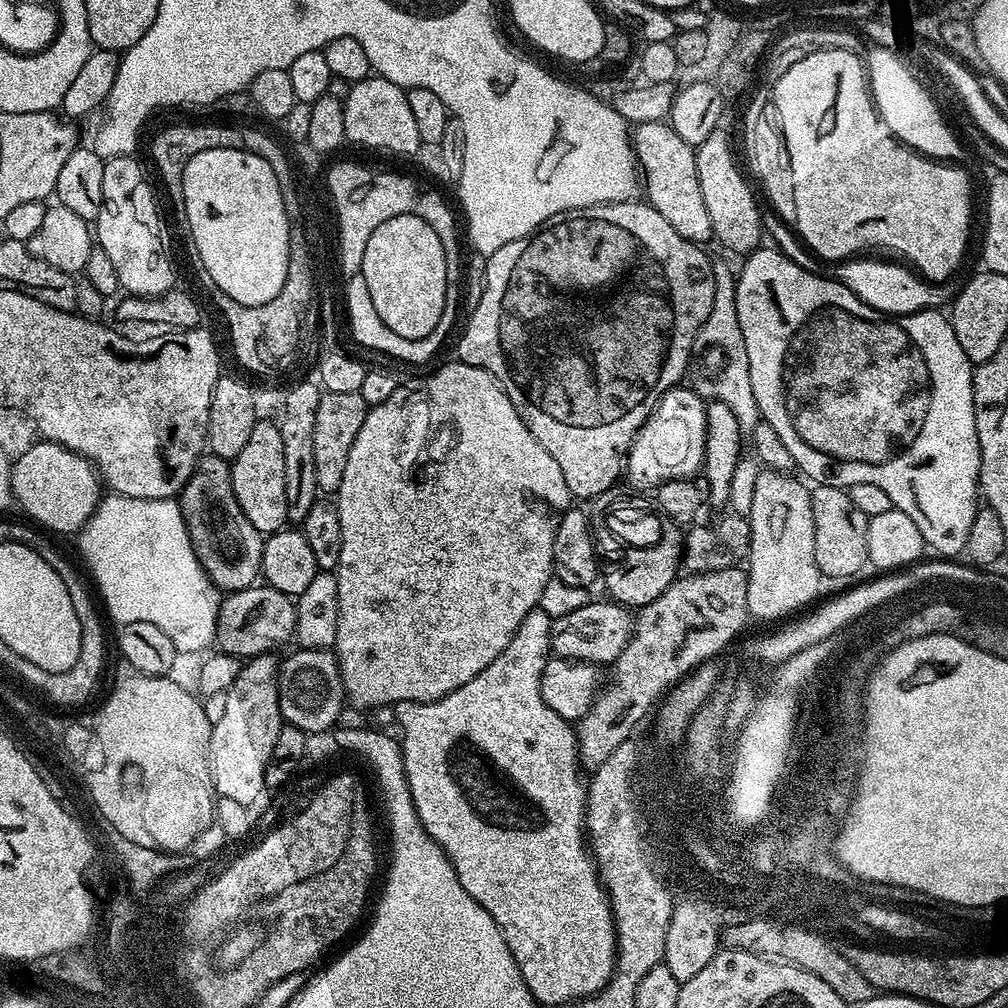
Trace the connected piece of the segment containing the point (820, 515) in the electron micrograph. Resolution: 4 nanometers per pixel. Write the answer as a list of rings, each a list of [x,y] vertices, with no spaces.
[[[816,484],[811,489],[812,513],[814,514],[814,550],[821,577],[833,576],[844,580],[847,576],[856,576],[868,564],[866,550],[866,530],[870,519],[854,502],[850,502],[847,491],[834,486]]]

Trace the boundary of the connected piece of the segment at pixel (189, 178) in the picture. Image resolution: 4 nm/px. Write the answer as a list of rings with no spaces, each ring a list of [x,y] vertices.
[[[244,148],[202,150],[202,154],[194,154],[194,158],[186,162],[179,199],[184,203],[192,244],[200,255],[205,274],[216,283],[215,291],[223,292],[242,306],[262,306],[270,302],[286,282],[291,234],[287,203],[282,198],[282,190],[278,186],[278,178],[274,178],[270,162]]]

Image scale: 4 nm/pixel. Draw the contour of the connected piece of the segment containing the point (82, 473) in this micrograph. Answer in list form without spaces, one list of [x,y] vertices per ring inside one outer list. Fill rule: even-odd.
[[[41,439],[32,445],[30,450],[15,457],[12,465],[12,494],[15,503],[20,504],[20,508],[32,520],[37,520],[41,524],[41,529],[49,528],[52,532],[72,532],[79,533],[94,514],[94,510],[99,506],[102,499],[102,481],[91,460],[80,456],[77,452],[64,448],[61,444],[55,444],[52,440]]]

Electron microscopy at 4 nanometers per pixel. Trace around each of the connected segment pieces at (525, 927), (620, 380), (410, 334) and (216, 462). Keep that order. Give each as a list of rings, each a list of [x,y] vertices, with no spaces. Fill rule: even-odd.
[[[537,606],[522,618],[522,624],[510,638],[506,650],[482,670],[466,686],[458,686],[450,694],[442,698],[432,700],[428,704],[415,704],[409,700],[402,700],[395,705],[396,720],[404,731],[404,740],[399,741],[400,751],[404,754],[404,769],[410,786],[412,801],[416,807],[418,818],[430,834],[430,838],[446,854],[446,858],[454,866],[454,874],[458,882],[494,918],[494,922],[502,930],[506,942],[510,946],[510,954],[514,954],[514,962],[518,962],[518,970],[530,990],[530,994],[536,999],[537,1005],[544,1004],[568,1004],[586,996],[592,996],[600,992],[608,985],[613,970],[616,968],[616,921],[612,919],[612,903],[608,901],[608,893],[600,883],[600,874],[596,870],[596,862],[590,855],[589,845],[586,843],[586,825],[584,813],[588,807],[588,790],[585,777],[580,777],[582,765],[580,763],[580,746],[576,739],[576,729],[569,721],[564,720],[544,701],[544,695],[540,692],[544,668],[548,665],[552,652],[552,622],[550,617]]]
[[[633,198],[623,200],[617,204],[596,204],[593,208],[572,208],[568,212],[562,214],[554,214],[545,224],[540,225],[531,236],[523,236],[521,240],[514,242],[506,242],[506,246],[502,246],[498,250],[494,250],[494,254],[487,257],[484,268],[484,284],[482,284],[482,294],[479,302],[471,309],[472,317],[468,320],[468,325],[464,328],[464,333],[460,336],[460,345],[457,346],[456,352],[459,363],[469,364],[475,368],[485,368],[490,375],[500,383],[500,387],[504,389],[504,393],[510,398],[510,402],[516,411],[519,412],[524,420],[524,425],[528,427],[534,434],[534,438],[546,450],[546,454],[550,454],[550,458],[554,458],[554,462],[558,462],[558,467],[562,469],[562,478],[566,478],[566,486],[571,490],[573,497],[588,500],[591,496],[600,496],[616,479],[622,476],[622,461],[627,457],[629,448],[636,437],[636,433],[647,422],[647,418],[651,415],[652,410],[671,388],[675,388],[684,379],[684,371],[688,368],[688,355],[694,352],[694,341],[696,332],[702,326],[702,322],[706,322],[706,318],[710,314],[710,310],[714,306],[714,274],[712,273],[713,261],[708,261],[708,256],[704,253],[705,249],[701,245],[690,242],[686,238],[682,238],[682,234],[678,234],[678,230],[674,230],[674,226],[670,226],[670,222],[666,222],[666,218],[662,218],[662,214],[658,214],[658,210],[654,210],[652,205],[647,202],[641,202],[639,199]]]
[[[399,215],[372,236],[359,274],[366,278],[379,317],[403,338],[425,338],[446,312],[444,256],[440,256],[440,244],[436,244],[436,236],[432,236],[420,220],[412,220],[412,216]]]
[[[204,454],[197,459],[196,471],[178,493],[182,518],[186,522],[186,530],[192,539],[194,554],[198,562],[206,570],[206,574],[214,582],[214,586],[224,594],[237,592],[243,588],[251,588],[261,579],[262,550],[265,537],[254,526],[250,526],[250,518],[242,514],[242,506],[234,498],[232,489],[232,469],[229,461],[211,454]],[[211,500],[220,500],[220,512],[228,523],[228,532],[236,540],[244,540],[244,549],[231,560],[226,553],[220,552],[212,536],[212,512],[208,509]]]

